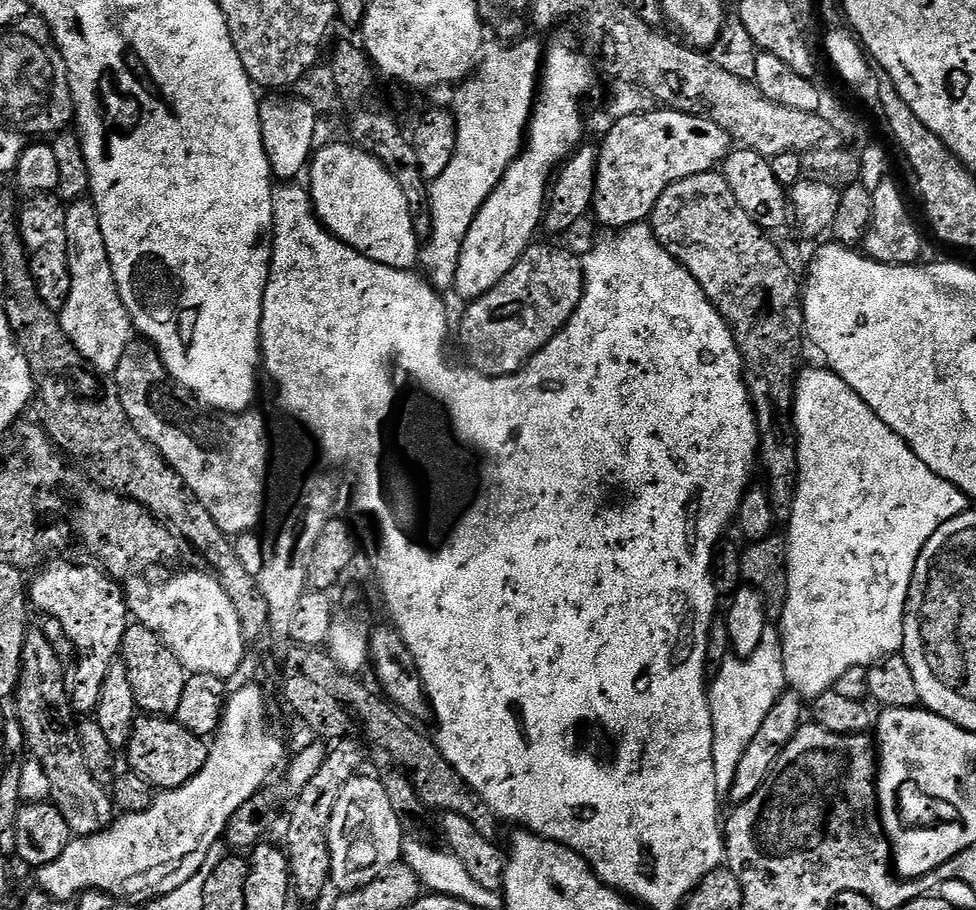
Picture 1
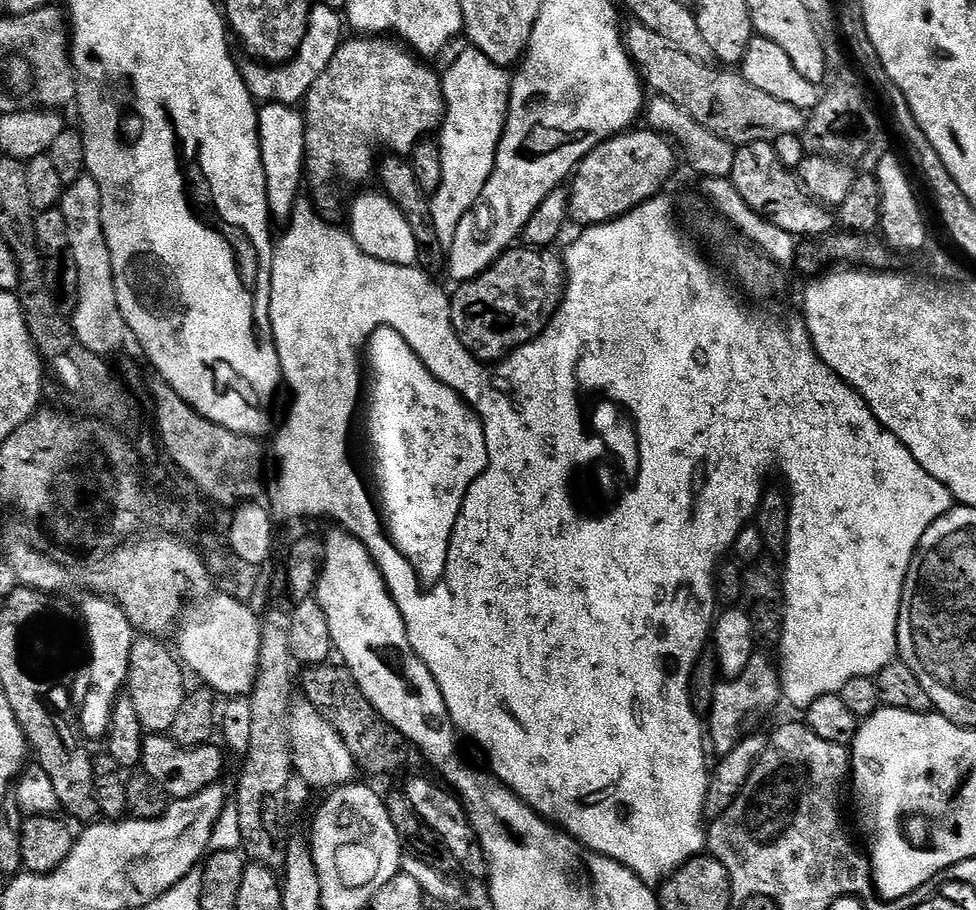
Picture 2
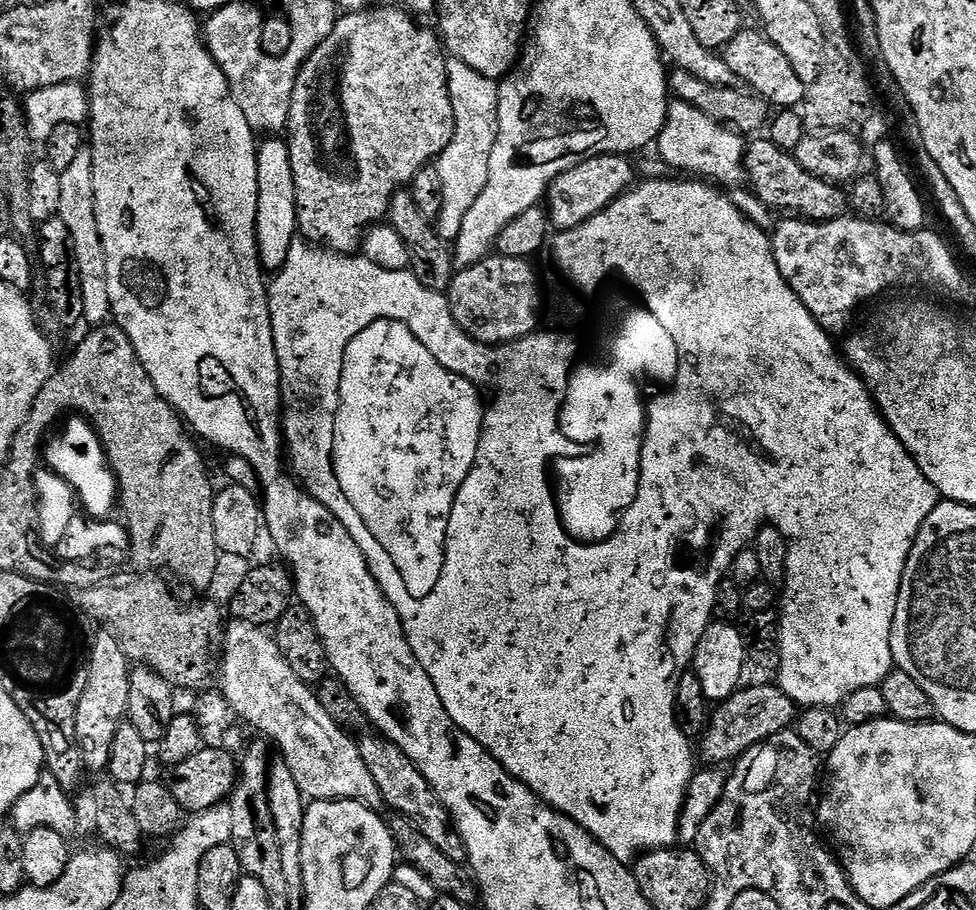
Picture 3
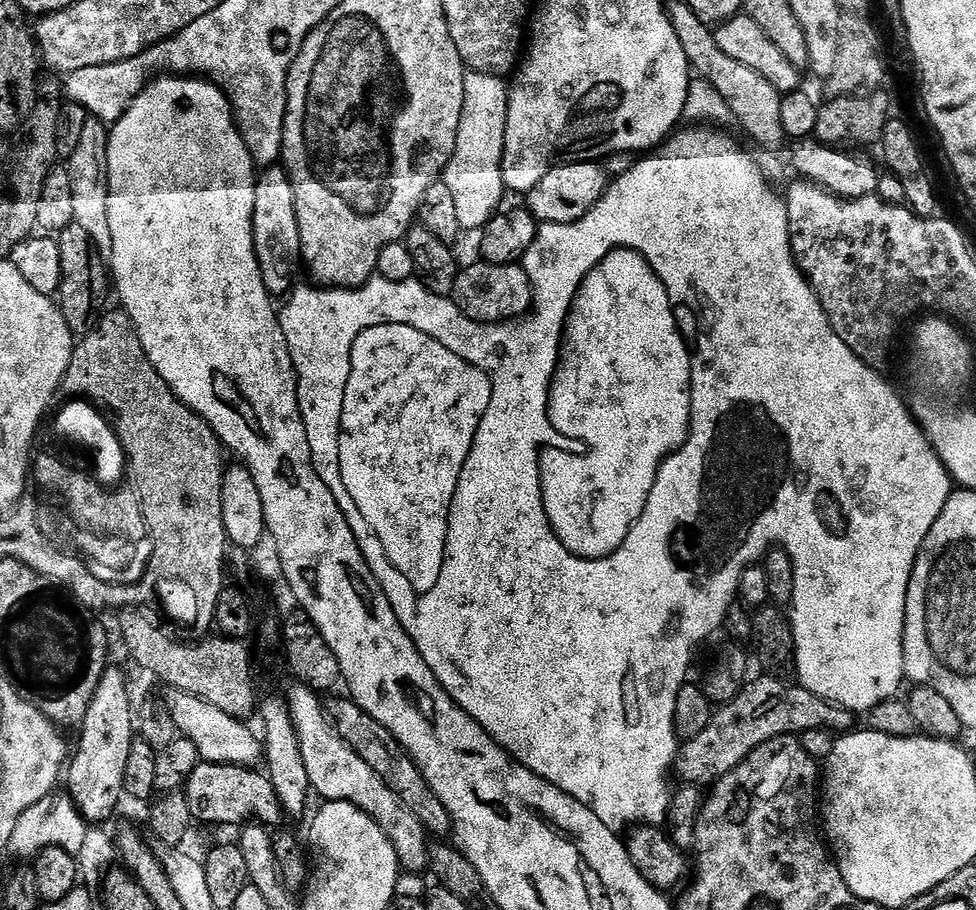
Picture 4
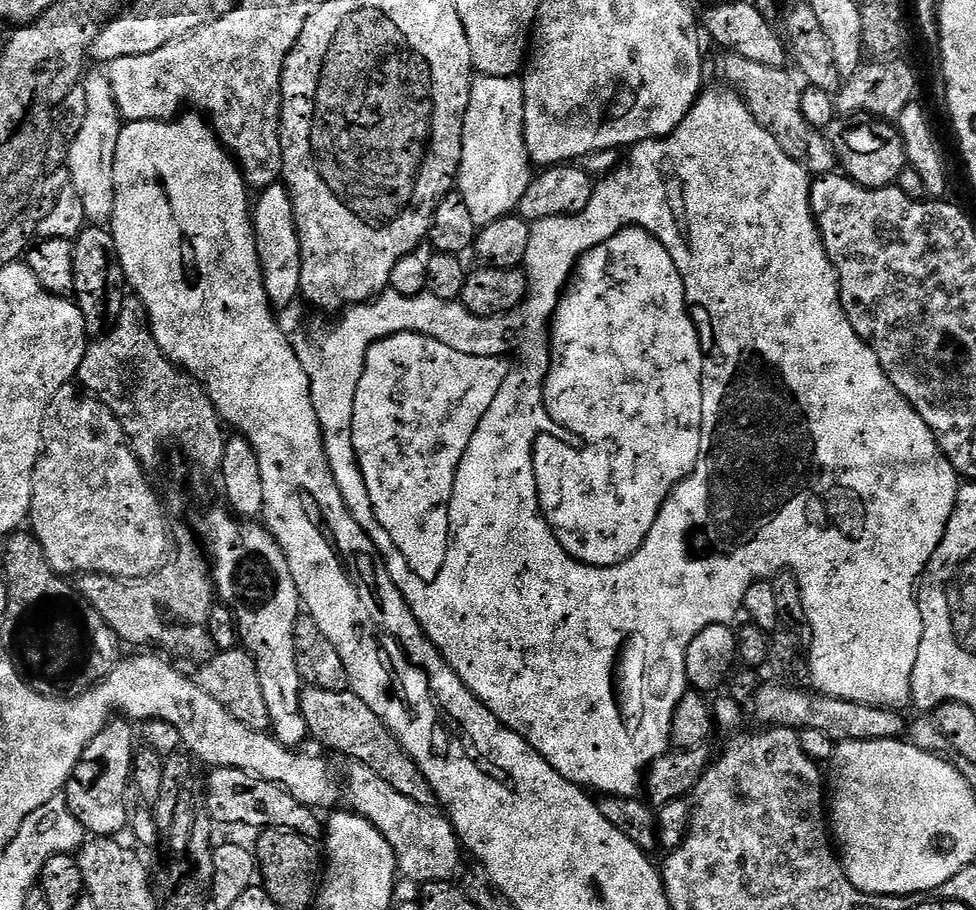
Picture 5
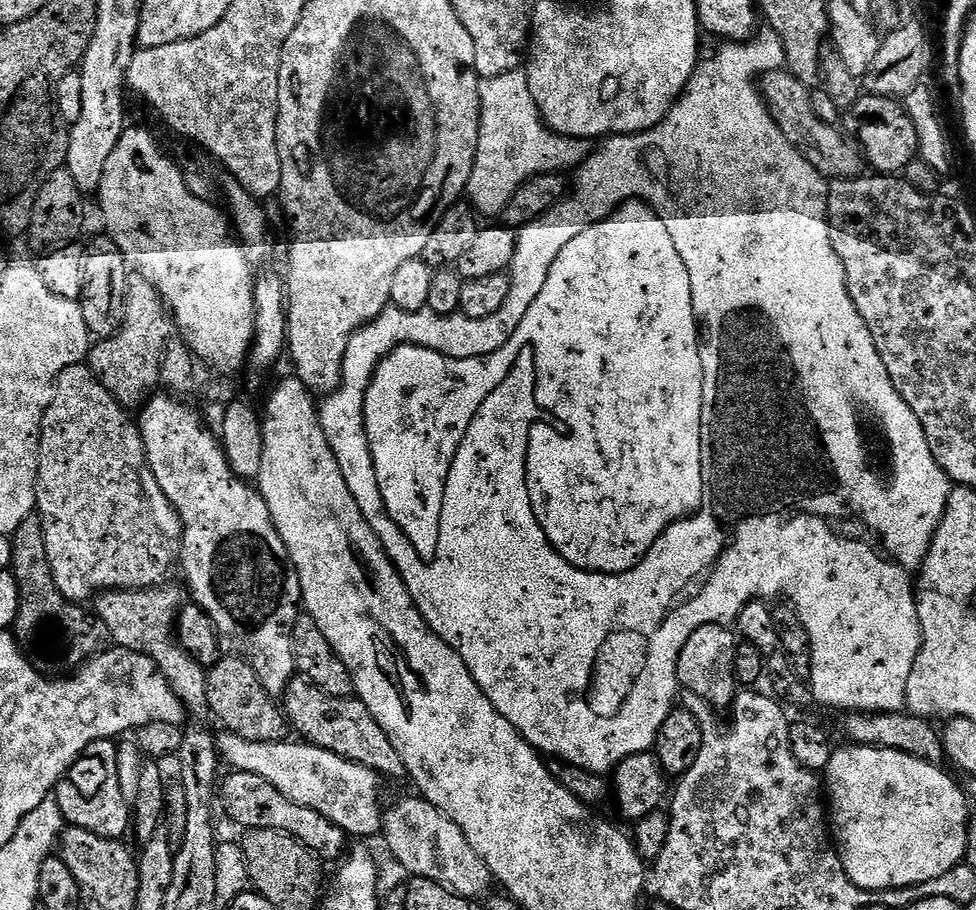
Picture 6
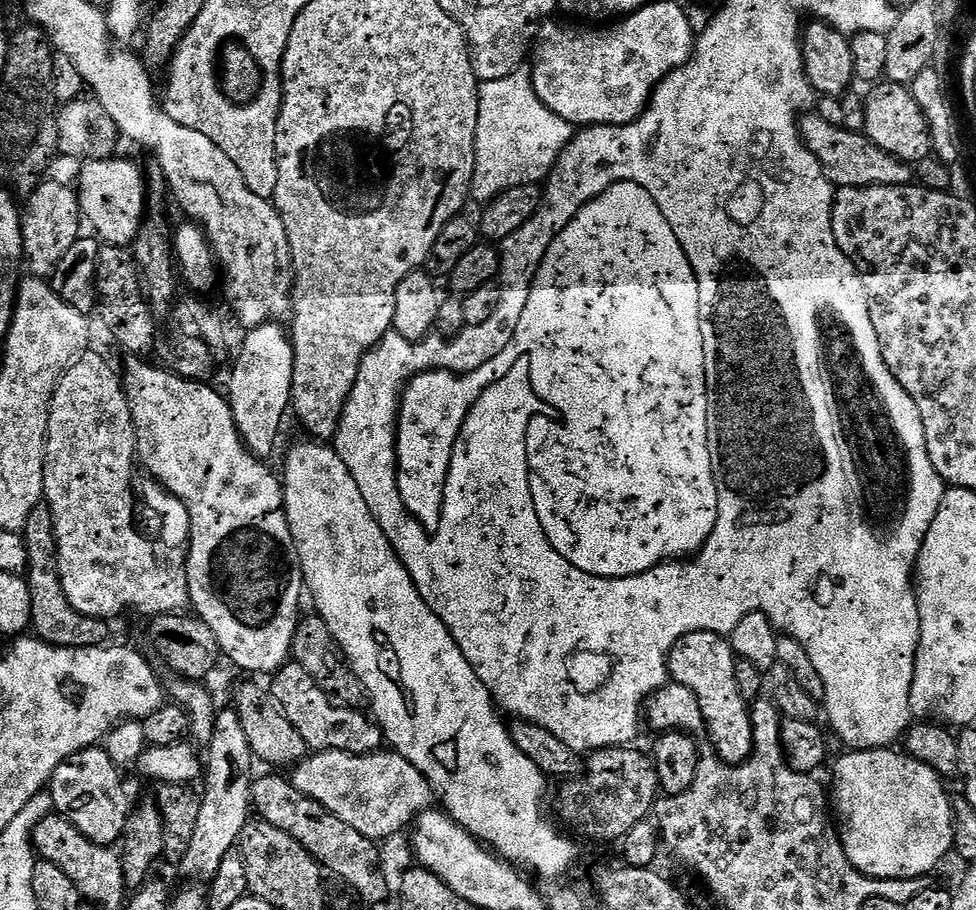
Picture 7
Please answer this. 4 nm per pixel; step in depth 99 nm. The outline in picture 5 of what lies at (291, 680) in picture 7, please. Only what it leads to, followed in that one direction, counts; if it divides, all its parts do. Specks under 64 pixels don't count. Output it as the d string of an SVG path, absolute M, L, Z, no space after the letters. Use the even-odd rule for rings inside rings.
M301 687L300 713L302 718L306 718L308 734L313 741L316 739L318 743L349 756L349 761L370 766L378 778L386 778L386 782L390 782L398 794L406 794L410 802L418 802L418 806L427 808L437 803L430 782L426 782L414 758L410 758L408 751L397 742L382 718L378 718L378 714L374 714L374 710L370 710L370 706L366 706L366 702L362 702L362 698L358 698L351 690L339 692Z

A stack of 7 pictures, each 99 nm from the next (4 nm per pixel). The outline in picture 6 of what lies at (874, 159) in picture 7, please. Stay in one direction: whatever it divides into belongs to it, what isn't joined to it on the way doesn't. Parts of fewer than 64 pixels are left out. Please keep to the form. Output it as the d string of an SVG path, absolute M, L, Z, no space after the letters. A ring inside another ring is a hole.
M787 70L768 72L759 81L758 87L780 133L808 159L810 166L814 166L821 176L829 181L854 180L865 171L866 161L859 147L843 131L840 133L837 125L822 122L815 116L814 106L811 105L812 92L805 84L798 82L798 78L794 78Z

